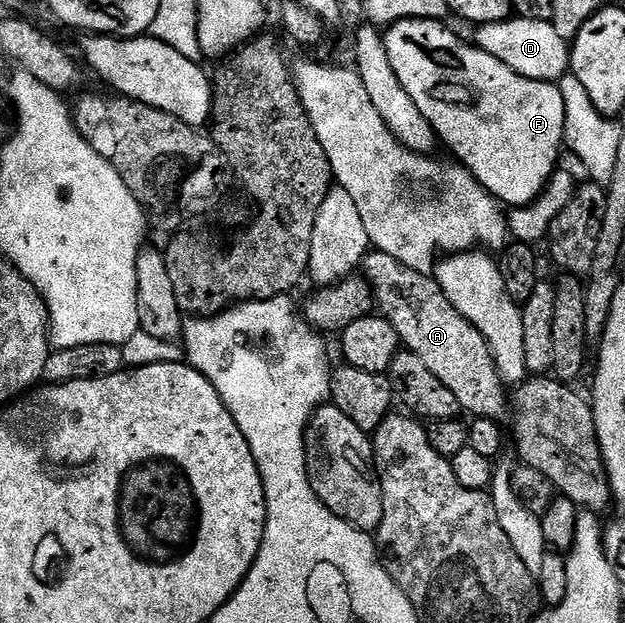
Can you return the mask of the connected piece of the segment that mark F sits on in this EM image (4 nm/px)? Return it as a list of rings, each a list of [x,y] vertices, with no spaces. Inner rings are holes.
[[[408,18],[402,19],[388,26],[383,31],[384,44],[386,52],[390,56],[390,65],[394,68],[394,76],[398,76],[398,80],[402,80],[402,88],[406,88],[406,92],[410,96],[410,100],[414,100],[414,104],[418,104],[418,112],[422,112],[422,116],[426,116],[426,120],[432,125],[437,139],[441,143],[444,142],[457,154],[459,165],[464,166],[474,175],[493,198],[499,200],[505,207],[515,208],[517,206],[525,206],[540,197],[545,186],[547,186],[553,174],[558,169],[556,161],[560,158],[560,146],[565,145],[564,141],[564,125],[566,124],[566,108],[562,104],[562,92],[559,85],[555,82],[539,82],[538,80],[530,80],[526,76],[518,76],[518,72],[514,72],[514,68],[506,68],[506,64],[502,64],[502,60],[494,60],[494,56],[490,56],[486,52],[482,52],[479,46],[460,42],[460,38],[446,26],[443,21],[434,19],[418,19]]]

